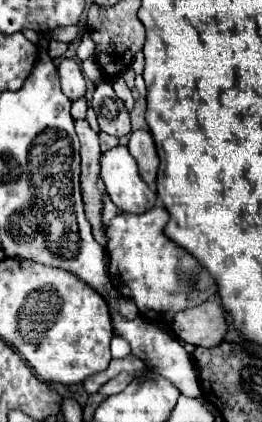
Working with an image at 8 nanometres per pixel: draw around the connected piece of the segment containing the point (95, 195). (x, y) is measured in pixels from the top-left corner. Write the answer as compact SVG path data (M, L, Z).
M75 121L75 129L81 141L81 191L83 191L83 205L85 217L93 227L93 235L99 245L107 245L107 233L101 221L101 207L103 207L103 189L99 185L99 137L89 127L87 121Z

